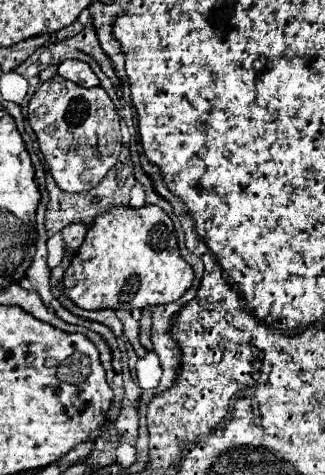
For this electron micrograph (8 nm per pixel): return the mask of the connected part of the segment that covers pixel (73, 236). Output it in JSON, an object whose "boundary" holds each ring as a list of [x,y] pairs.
{"boundary":[[[80,223],[78,225],[68,225],[68,229],[62,229],[62,237],[66,241],[66,249],[76,251],[82,245],[82,241],[84,241],[86,231],[88,231],[88,227],[80,225]]]}

